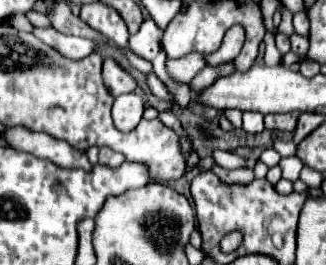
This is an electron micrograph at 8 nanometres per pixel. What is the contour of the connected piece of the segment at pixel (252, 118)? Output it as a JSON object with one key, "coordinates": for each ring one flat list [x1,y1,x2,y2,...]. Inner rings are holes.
{"coordinates":[[246,111,244,113,244,125,242,125,242,129,250,131,250,133,264,131,264,115,256,113,256,111]]}

